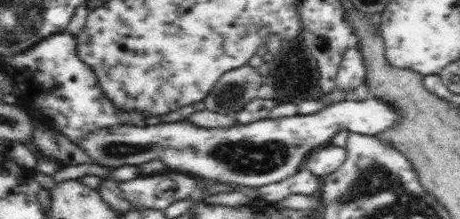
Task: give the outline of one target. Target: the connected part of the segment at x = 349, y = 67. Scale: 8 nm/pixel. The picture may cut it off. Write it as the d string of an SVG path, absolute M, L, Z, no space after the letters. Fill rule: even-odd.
M349 47L342 57L336 77L337 87L348 92L358 89L365 83L366 71L366 61L360 47Z

